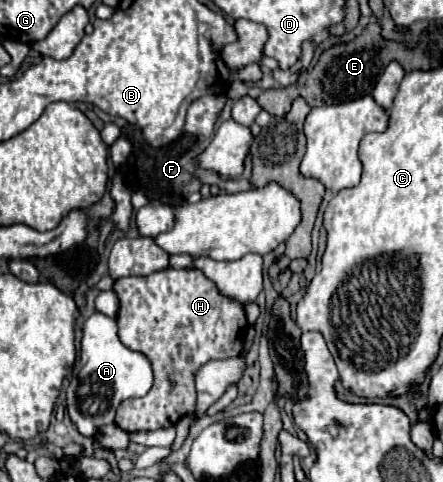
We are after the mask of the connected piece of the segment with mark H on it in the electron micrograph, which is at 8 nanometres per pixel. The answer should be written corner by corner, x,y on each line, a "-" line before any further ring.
162,269
146,277
122,277
114,283
120,309
116,315
120,341
144,353
154,369
154,385
144,397
122,401
116,425
124,431
172,427
196,407
194,373
212,359
238,357
244,347
244,307
224,297
198,269

